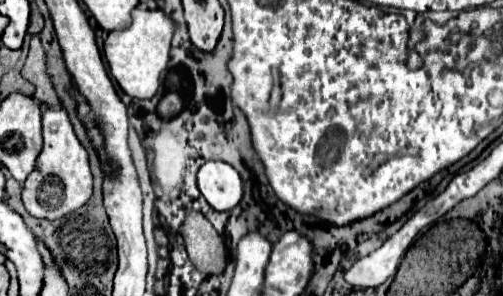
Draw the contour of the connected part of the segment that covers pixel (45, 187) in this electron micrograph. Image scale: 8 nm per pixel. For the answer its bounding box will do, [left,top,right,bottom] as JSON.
[21,109,93,221]

